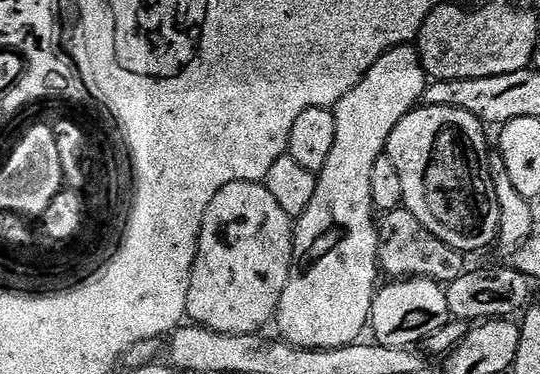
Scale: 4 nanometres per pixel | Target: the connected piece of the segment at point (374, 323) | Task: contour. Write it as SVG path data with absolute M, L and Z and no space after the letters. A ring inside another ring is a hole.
M403 278L386 283L374 293L373 307L369 313L369 326L371 334L373 330L377 337L374 338L376 345L413 348L451 321L442 283L432 282L429 278Z

